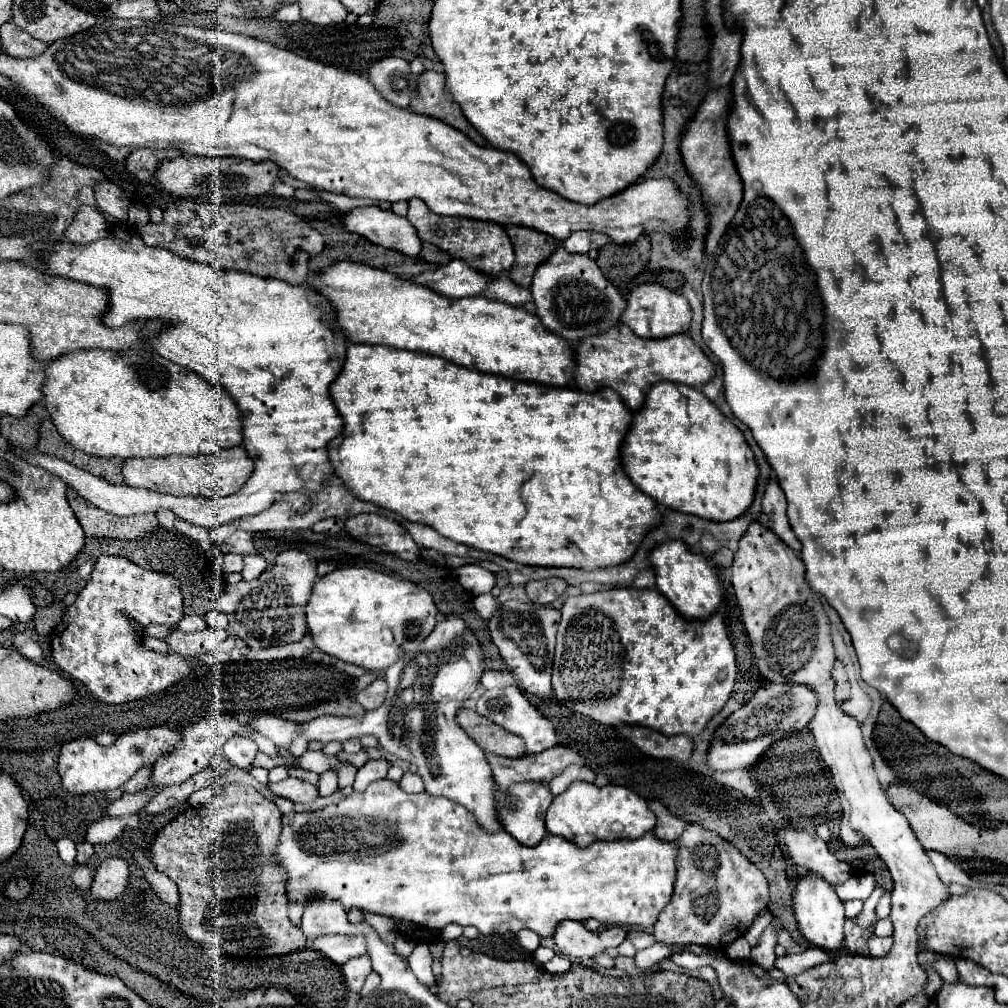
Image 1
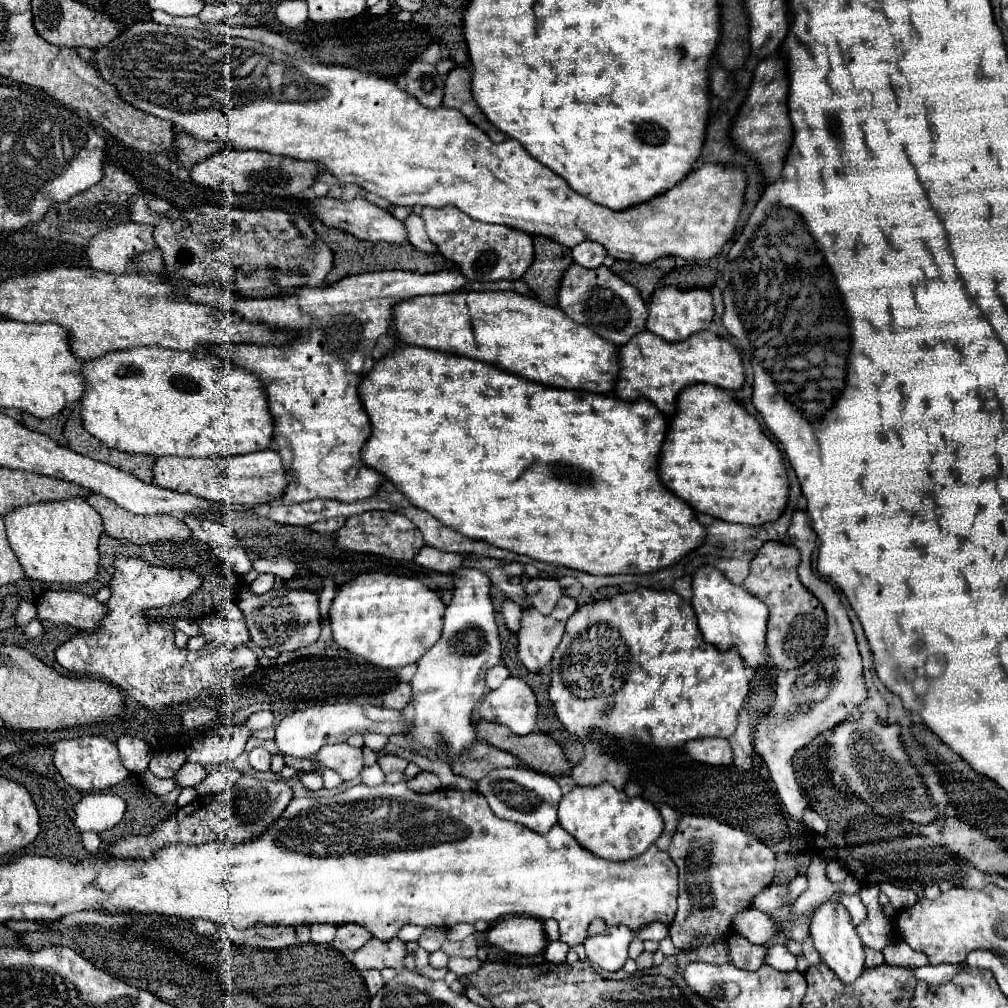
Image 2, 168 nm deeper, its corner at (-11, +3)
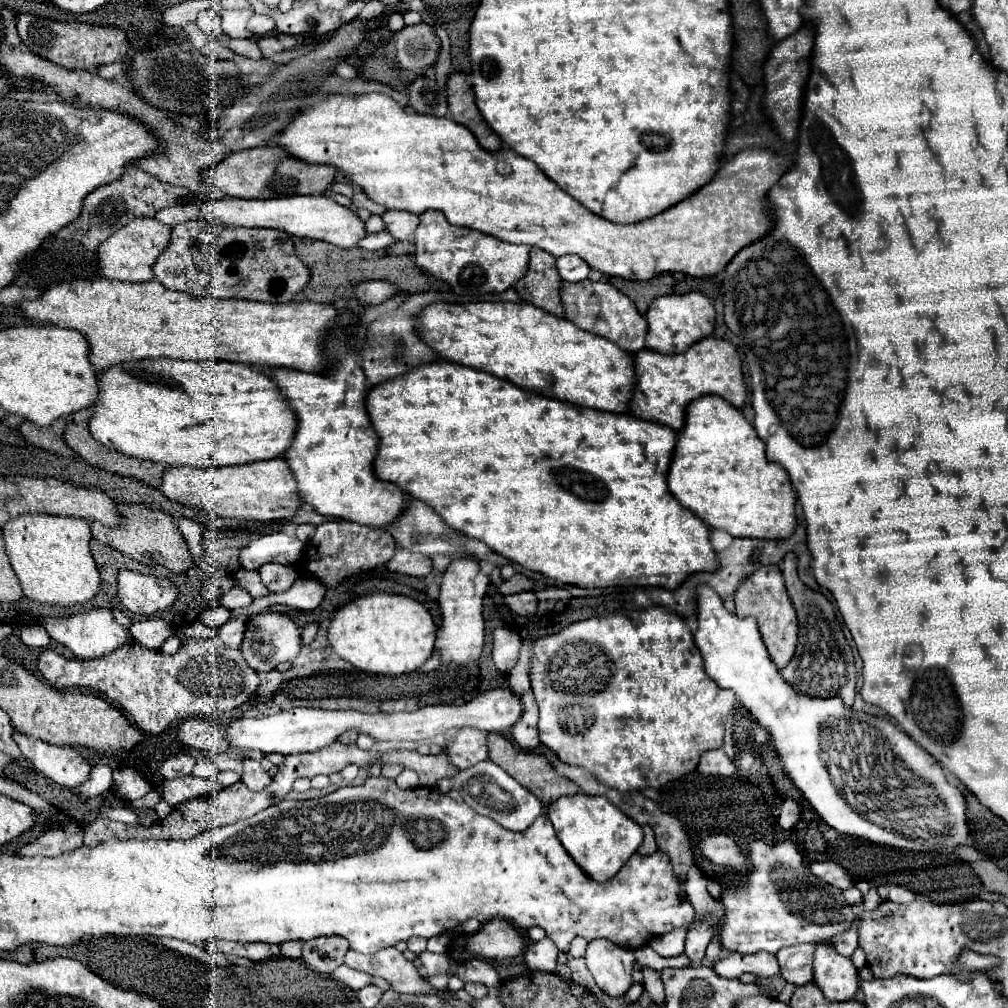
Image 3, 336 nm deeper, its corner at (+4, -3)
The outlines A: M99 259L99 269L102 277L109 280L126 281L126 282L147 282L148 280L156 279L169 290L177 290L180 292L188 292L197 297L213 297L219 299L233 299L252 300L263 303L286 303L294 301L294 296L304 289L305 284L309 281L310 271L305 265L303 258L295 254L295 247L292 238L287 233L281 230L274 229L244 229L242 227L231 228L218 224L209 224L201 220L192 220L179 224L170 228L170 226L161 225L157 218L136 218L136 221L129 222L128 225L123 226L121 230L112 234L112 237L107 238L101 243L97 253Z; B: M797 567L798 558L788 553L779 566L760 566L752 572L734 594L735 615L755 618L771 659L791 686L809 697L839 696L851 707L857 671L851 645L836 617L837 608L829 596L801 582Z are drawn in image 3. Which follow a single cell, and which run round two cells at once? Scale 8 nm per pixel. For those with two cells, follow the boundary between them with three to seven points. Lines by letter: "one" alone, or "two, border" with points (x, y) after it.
A: two, border (172, 229), (167, 247), (152, 266), (154, 278)
B: two, border (779, 566), (785, 591), (795, 611), (797, 621), (796, 650), (780, 669)

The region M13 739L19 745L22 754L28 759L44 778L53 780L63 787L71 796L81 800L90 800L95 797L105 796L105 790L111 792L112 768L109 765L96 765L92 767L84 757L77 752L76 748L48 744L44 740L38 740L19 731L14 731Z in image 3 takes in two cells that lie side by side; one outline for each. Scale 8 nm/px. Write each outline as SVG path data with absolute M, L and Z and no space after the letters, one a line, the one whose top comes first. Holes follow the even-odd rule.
M14 731L13 739L35 770L66 791L89 779L92 766L76 748L48 744L19 731Z
M96 765L91 767L89 779L80 783L78 787L69 789L71 796L81 800L90 800L95 797L105 796L105 790L111 792L112 768L109 765Z

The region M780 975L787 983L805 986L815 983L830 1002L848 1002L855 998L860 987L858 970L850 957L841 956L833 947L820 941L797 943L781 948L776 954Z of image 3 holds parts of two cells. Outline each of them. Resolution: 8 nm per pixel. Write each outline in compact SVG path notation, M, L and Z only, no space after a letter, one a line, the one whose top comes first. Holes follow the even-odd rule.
M797 943L779 950L776 957L780 975L787 983L795 984L796 987L814 983L814 953L820 943Z
M820 943L814 953L814 983L830 1002L848 1002L860 987L858 970L850 957L841 956L833 947Z

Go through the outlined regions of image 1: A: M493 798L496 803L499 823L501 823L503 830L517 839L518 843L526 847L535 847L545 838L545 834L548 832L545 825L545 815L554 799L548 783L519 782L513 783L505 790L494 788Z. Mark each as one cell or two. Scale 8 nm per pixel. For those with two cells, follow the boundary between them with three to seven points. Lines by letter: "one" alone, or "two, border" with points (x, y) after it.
A: one

